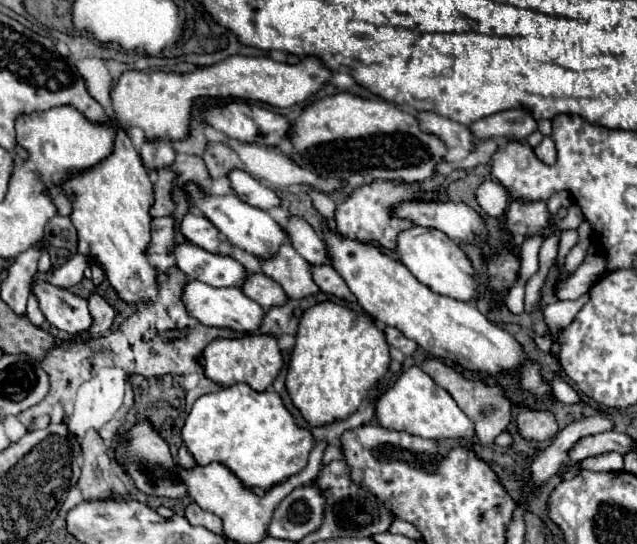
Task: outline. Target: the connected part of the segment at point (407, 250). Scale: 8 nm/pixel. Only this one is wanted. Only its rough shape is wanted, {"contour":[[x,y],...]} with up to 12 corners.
{"contour":[[441,230],[397,236],[399,260],[433,292],[473,300],[475,270]]}

